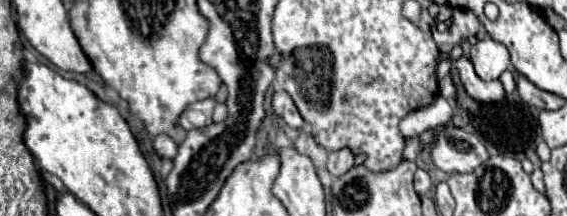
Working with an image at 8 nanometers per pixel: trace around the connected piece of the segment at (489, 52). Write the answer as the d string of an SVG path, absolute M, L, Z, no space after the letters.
M485 38L471 46L471 62L479 78L495 80L509 68L509 52L503 44Z

